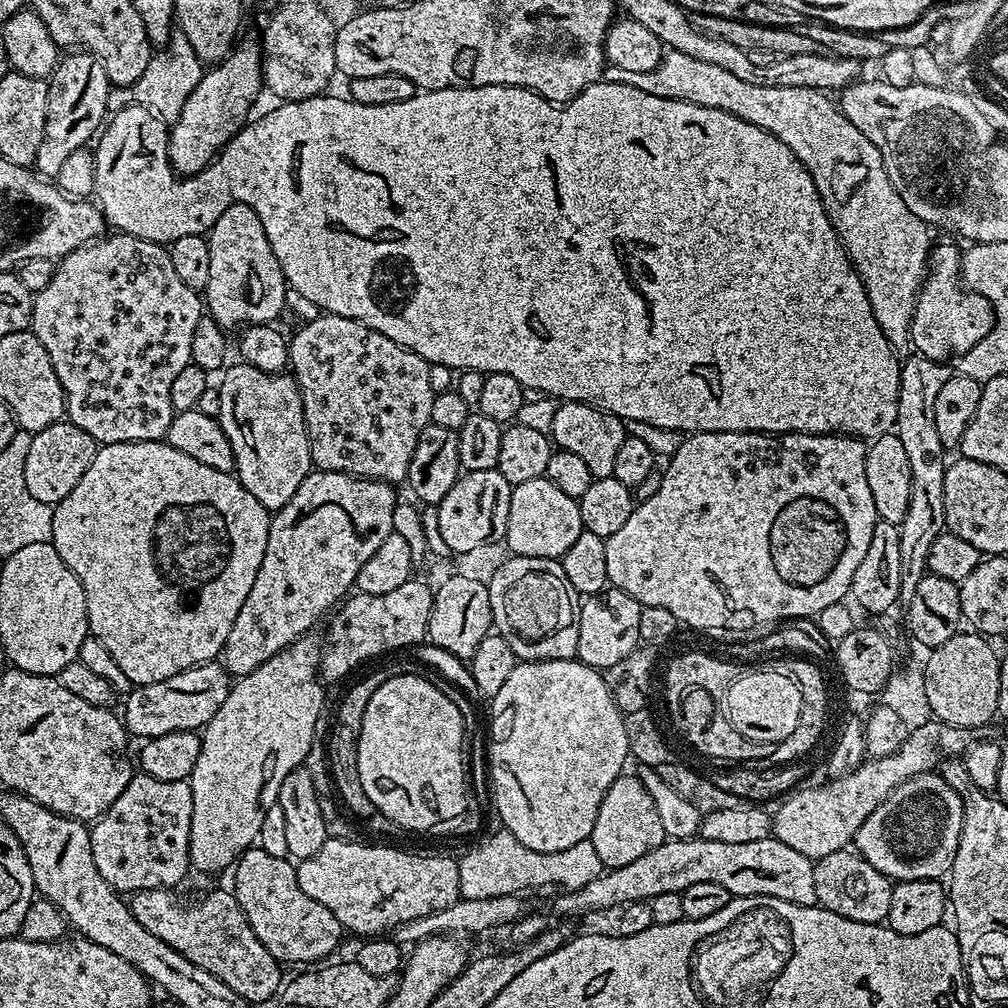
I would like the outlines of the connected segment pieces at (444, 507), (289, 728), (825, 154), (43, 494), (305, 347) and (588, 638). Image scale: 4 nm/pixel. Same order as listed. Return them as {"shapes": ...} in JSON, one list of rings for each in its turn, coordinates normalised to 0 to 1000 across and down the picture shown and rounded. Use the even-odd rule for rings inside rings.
{"shapes":[[[[494,465],[460,468],[446,482],[442,494],[433,501],[435,523],[442,537],[445,549],[472,548],[491,536],[499,537],[504,530],[506,514],[506,490],[510,481],[502,478]]],[[[310,629],[298,632],[298,634],[293,635],[288,641],[281,643],[276,649],[272,649],[264,657],[260,657],[260,661],[256,661],[256,665],[237,672],[227,682],[226,688],[224,688],[224,696],[220,696],[220,700],[216,700],[216,708],[212,708],[212,712],[208,712],[208,716],[202,719],[198,731],[196,756],[192,756],[192,764],[188,771],[190,791],[192,792],[192,808],[188,815],[187,852],[193,864],[194,861],[198,865],[218,865],[221,861],[229,862],[234,854],[237,853],[238,848],[245,841],[251,840],[255,836],[258,824],[260,823],[260,812],[264,812],[264,804],[268,804],[268,800],[277,795],[278,781],[284,772],[284,768],[288,768],[288,764],[299,761],[305,755],[302,753],[305,752],[306,745],[310,742],[310,733],[313,730],[313,717],[316,716],[317,709],[321,706],[320,681],[322,682],[322,680],[317,676],[317,649],[319,639],[316,634],[313,636],[312,632],[313,630]]],[[[666,50],[660,51],[659,56],[649,69],[641,69],[638,73],[632,73],[626,71],[626,69],[613,69],[603,65],[599,68],[598,78],[605,83],[629,85],[629,89],[637,89],[640,93],[650,93],[652,97],[665,97],[673,101],[688,101],[688,105],[704,105],[708,109],[720,109],[720,113],[728,113],[748,125],[756,125],[756,129],[760,129],[764,133],[771,135],[776,141],[780,141],[780,145],[784,145],[784,149],[788,149],[792,161],[796,161],[796,165],[800,165],[804,177],[808,177],[808,185],[812,185],[812,192],[815,196],[817,207],[821,210],[823,220],[833,234],[833,239],[837,241],[837,246],[841,249],[841,254],[845,257],[845,262],[849,265],[850,272],[853,273],[855,280],[859,284],[859,292],[863,296],[863,304],[869,316],[869,324],[875,327],[875,331],[883,338],[885,344],[890,347],[896,346],[897,340],[898,342],[902,340],[902,321],[905,318],[905,310],[908,308],[910,290],[913,289],[913,284],[917,279],[922,259],[923,241],[921,242],[921,230],[923,230],[923,226],[916,218],[911,217],[907,212],[903,212],[903,204],[899,204],[899,200],[895,200],[891,188],[887,188],[887,185],[879,173],[877,162],[875,161],[875,153],[871,149],[871,145],[867,145],[867,141],[863,141],[863,137],[859,137],[859,133],[855,133],[855,129],[851,129],[847,125],[847,121],[843,121],[833,112],[830,100],[824,94],[813,91],[811,87],[747,85],[745,81],[736,81],[736,77],[731,77],[729,73],[724,73],[721,69],[716,69],[716,65],[708,65],[706,62],[692,62],[692,58],[685,58],[685,54],[677,54]]],[[[61,419],[46,423],[46,427],[35,430],[30,438],[30,447],[26,450],[26,486],[38,494],[38,498],[46,498],[53,502],[62,498],[73,482],[77,482],[77,474],[85,470],[85,462],[93,458],[96,439],[85,427],[77,427],[69,419]]],[[[313,312],[313,314],[307,321],[300,322],[291,333],[289,331],[285,340],[288,369],[294,374],[294,382],[298,384],[300,391],[302,418],[306,428],[311,461],[318,468],[342,468],[348,472],[360,472],[363,476],[382,476],[390,482],[400,481],[405,475],[407,454],[411,452],[411,442],[415,442],[415,435],[421,424],[429,420],[427,403],[431,390],[427,383],[425,358],[420,357],[415,351],[395,343],[395,339],[383,335],[383,331],[375,331],[375,327],[371,327],[351,315],[339,315],[338,313],[326,313],[324,312]]],[[[606,581],[598,587],[584,591],[574,600],[573,645],[570,654],[592,665],[602,665],[613,657],[622,655],[636,638],[633,613],[636,599],[625,589]],[[632,639],[632,640],[631,640]]]]}

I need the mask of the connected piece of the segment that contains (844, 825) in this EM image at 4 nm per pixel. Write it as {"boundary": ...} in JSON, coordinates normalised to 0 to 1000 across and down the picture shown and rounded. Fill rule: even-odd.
{"boundary":[[[922,716],[919,719],[911,720],[910,723],[902,725],[899,736],[887,748],[858,753],[844,766],[826,771],[821,776],[823,778],[813,778],[811,782],[798,780],[793,784],[787,785],[781,792],[775,793],[772,798],[774,803],[768,806],[766,810],[765,828],[769,832],[780,835],[780,839],[785,839],[787,843],[792,843],[792,847],[800,847],[807,855],[814,853],[819,847],[827,847],[831,843],[841,841],[848,834],[855,815],[859,815],[859,812],[863,812],[865,805],[892,778],[916,766],[926,765],[933,758],[935,754],[933,741],[938,745],[937,746],[938,748],[952,748],[965,737],[965,734],[965,727],[959,722],[947,722],[941,718],[934,718],[932,716]]]}

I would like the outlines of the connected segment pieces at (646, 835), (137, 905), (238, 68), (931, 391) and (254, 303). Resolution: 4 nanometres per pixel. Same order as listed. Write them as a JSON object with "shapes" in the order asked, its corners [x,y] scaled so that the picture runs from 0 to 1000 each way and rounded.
{"shapes":[[[[617,768],[605,780],[605,784],[601,784],[597,800],[593,800],[593,812],[589,812],[585,832],[600,862],[622,859],[624,855],[637,851],[637,847],[645,847],[645,843],[649,843],[661,832],[649,792],[645,792],[641,780],[637,780],[634,769],[623,769]]],[[[154,881],[130,886],[129,900],[133,911],[137,911],[137,919],[149,923],[153,931],[161,931],[161,935],[173,938],[173,942],[188,950],[192,958],[200,958],[200,962],[208,962],[212,970],[224,974],[224,978],[228,978],[232,986],[244,990],[251,998],[258,998],[261,992],[268,991],[270,987],[271,991],[280,980],[280,972],[278,976],[279,953],[274,952],[272,946],[268,946],[264,938],[260,938],[260,935],[256,935],[256,927],[252,927],[233,888],[229,884],[206,885],[199,893],[182,893],[177,886],[178,884],[170,881]]],[[[239,39],[230,51],[213,65],[207,66],[201,77],[188,89],[181,113],[167,128],[167,156],[175,174],[182,177],[200,170],[218,154],[228,140],[246,122],[250,102],[258,95],[262,82],[262,58],[259,45]]],[[[905,351],[894,360],[891,391],[891,415],[887,431],[892,435],[902,455],[904,468],[903,501],[893,526],[891,547],[895,553],[893,595],[907,593],[911,577],[921,567],[921,551],[928,534],[938,527],[937,482],[940,454],[935,435],[928,423],[927,400],[944,369],[937,361],[927,361],[912,351]]],[[[230,202],[218,213],[216,220],[212,220],[204,237],[208,244],[208,280],[204,287],[205,313],[211,313],[223,327],[276,318],[274,316],[282,306],[284,279],[280,272],[280,264],[276,264],[276,256],[272,256],[268,236],[264,236],[264,228],[260,228],[260,216],[256,216],[256,212],[248,208],[248,204]]]]}

